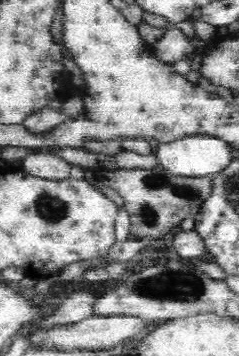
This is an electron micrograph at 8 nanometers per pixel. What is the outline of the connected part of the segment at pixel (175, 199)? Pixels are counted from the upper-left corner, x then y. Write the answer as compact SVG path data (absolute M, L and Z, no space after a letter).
M163 168L157 170L107 170L112 177L103 182L106 187L116 190L124 199L123 206L130 214L130 235L134 237L163 237L174 227L178 227L184 219L198 215L202 204L212 195L214 176L202 178L186 178L171 176Z

